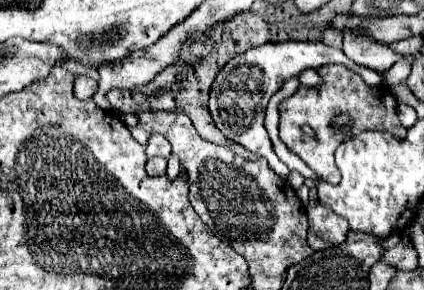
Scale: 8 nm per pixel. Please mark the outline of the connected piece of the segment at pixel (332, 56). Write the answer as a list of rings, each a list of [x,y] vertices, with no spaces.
[[[308,40],[308,42],[268,42],[264,46],[252,48],[236,58],[230,60],[230,64],[226,64],[222,68],[222,72],[218,74],[212,90],[210,90],[210,114],[216,122],[216,126],[234,142],[242,144],[246,150],[264,156],[270,164],[270,168],[286,178],[290,174],[290,170],[286,168],[286,164],[274,154],[272,150],[272,142],[268,138],[268,132],[264,128],[264,116],[266,116],[266,106],[268,100],[284,86],[284,82],[288,82],[294,76],[300,76],[306,68],[322,68],[324,64],[344,64],[346,68],[354,70],[368,86],[378,88],[384,84],[384,78],[380,74],[376,74],[370,68],[358,66],[352,60],[346,58],[346,54],[338,48],[326,46],[320,40]]]

